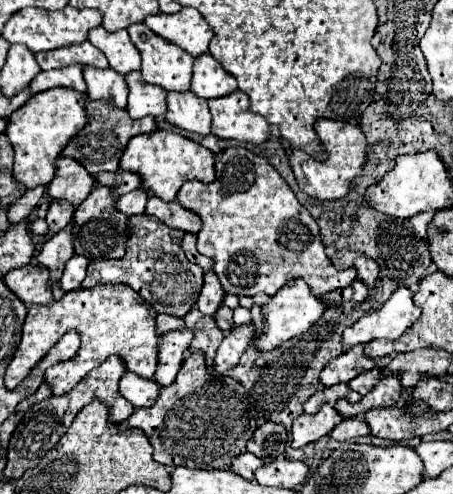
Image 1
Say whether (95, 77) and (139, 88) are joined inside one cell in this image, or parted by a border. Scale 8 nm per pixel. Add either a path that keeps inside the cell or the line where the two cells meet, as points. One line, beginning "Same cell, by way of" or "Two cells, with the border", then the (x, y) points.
Two cells, with the border (125, 75), (125, 79), (129, 88), (129, 96), (127, 99), (127, 106), (125, 107), (125, 109)

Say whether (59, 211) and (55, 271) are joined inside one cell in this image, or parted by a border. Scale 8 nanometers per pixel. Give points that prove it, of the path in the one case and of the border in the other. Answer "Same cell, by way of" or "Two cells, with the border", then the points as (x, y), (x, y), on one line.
Two cells, with the border (46, 238), (51, 238), (54, 234), (56, 234), (56, 232), (60, 232), (62, 228), (65, 228), (68, 224), (72, 223)

